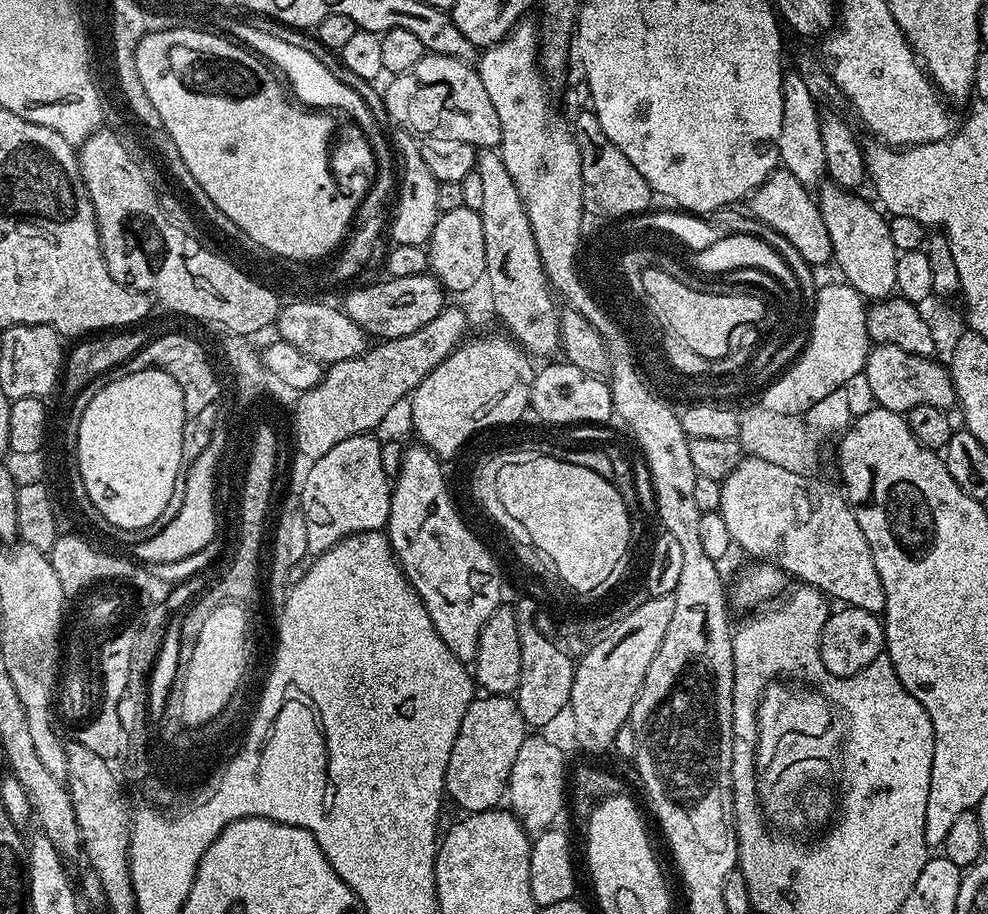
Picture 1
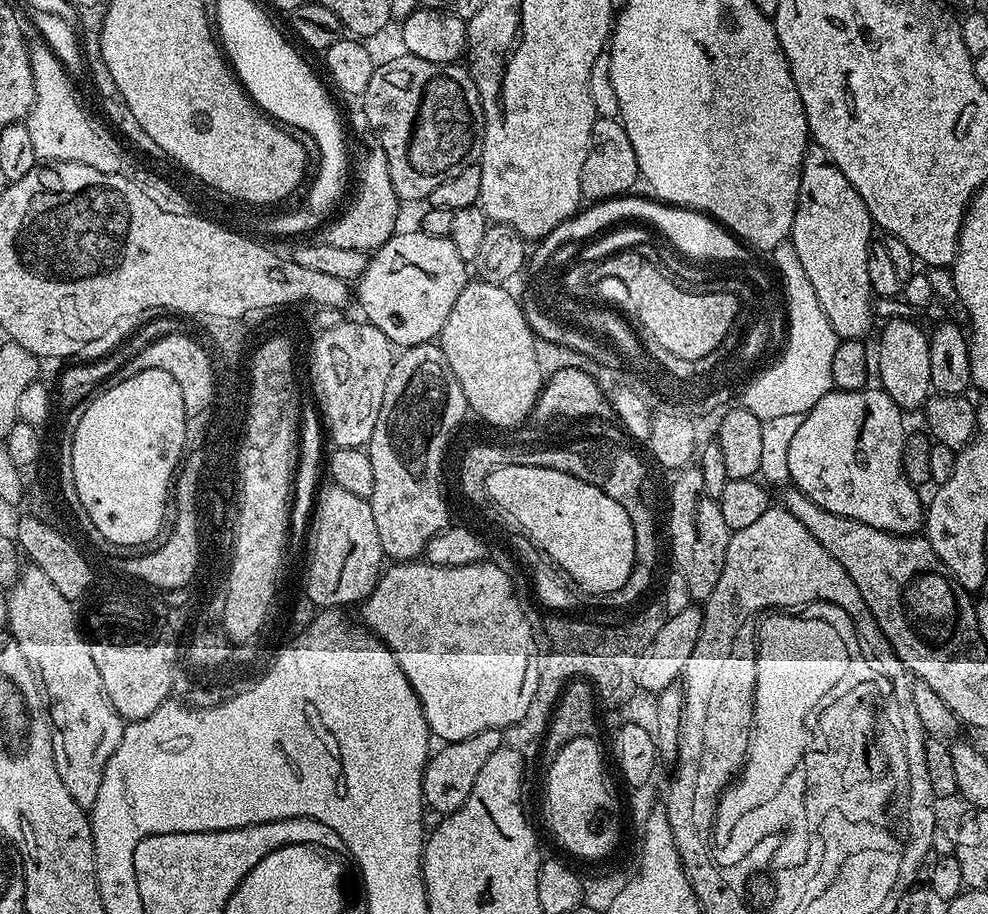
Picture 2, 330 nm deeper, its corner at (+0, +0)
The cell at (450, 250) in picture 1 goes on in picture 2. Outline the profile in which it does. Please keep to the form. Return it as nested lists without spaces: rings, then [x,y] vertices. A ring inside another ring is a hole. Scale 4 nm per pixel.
[[[400,230],[381,248],[371,253],[366,270],[355,285],[354,296],[355,299],[356,296],[360,299],[360,308],[364,311],[363,319],[382,330],[382,334],[386,334],[392,345],[406,349],[415,344],[427,344],[439,337],[442,326],[446,326],[446,318],[450,318],[450,310],[454,310],[454,302],[458,302],[458,294],[462,294],[469,279],[469,265],[462,254],[458,254],[454,242],[448,237],[434,238],[421,231]]]

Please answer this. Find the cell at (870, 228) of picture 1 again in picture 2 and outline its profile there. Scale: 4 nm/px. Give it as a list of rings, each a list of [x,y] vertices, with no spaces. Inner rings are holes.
[[[889,319],[884,329],[880,332],[880,349],[874,352],[874,372],[880,375],[880,380],[878,380],[879,387],[884,389],[886,394],[890,394],[890,398],[894,398],[894,402],[902,410],[909,410],[908,408],[916,408],[916,410],[923,409],[924,403],[927,402],[928,397],[933,395],[932,383],[930,382],[930,346],[928,345],[929,333],[927,331],[923,332],[918,325],[915,324],[915,319]]]

